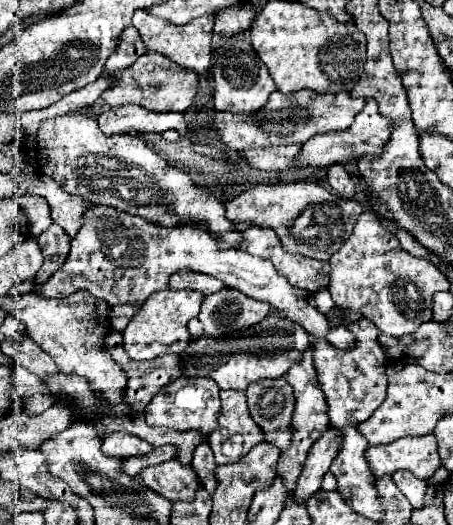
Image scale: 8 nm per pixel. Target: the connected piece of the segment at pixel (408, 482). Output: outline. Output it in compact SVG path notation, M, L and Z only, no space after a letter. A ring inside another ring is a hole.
M398 470L394 474L394 482L400 488L400 492L408 498L408 502L414 508L420 508L424 502L424 494L426 494L426 482L422 482L420 478L416 478L414 474L406 472L406 470Z

